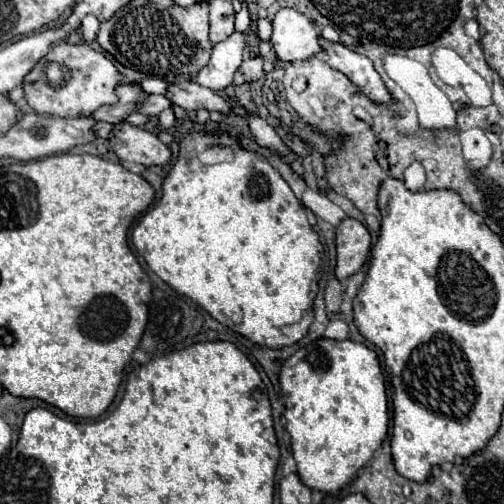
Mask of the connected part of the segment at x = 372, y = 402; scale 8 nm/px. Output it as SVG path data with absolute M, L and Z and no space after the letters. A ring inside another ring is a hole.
M320 338L298 348L280 368L278 374L280 392L286 406L286 430L292 436L290 448L298 462L298 478L304 486L320 490L324 494L338 494L352 482L356 472L366 466L374 450L382 444L388 432L388 400L384 388L384 376L376 354L360 342L352 340L326 340Z

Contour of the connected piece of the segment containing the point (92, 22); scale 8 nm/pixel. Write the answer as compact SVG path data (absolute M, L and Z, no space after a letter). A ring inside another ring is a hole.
M86 16L82 20L82 26L80 26L84 42L94 42L96 40L96 34L98 34L98 28L100 28L100 22L94 16Z

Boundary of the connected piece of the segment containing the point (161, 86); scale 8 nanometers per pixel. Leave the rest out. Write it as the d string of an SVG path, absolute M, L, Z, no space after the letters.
M142 78L142 80L130 82L130 84L140 86L142 92L146 92L146 94L164 94L166 86L168 86L164 80L156 80L156 78Z

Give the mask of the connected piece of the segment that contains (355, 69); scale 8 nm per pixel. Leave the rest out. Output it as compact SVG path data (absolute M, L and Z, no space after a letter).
M320 38L320 46L328 56L326 62L334 70L344 72L356 86L360 86L360 90L366 96L370 96L372 100L382 102L382 104L392 102L388 90L384 88L382 78L378 76L378 72L372 66L370 58L350 50L348 46L344 46L340 42L330 42L330 40L324 40L324 38Z

